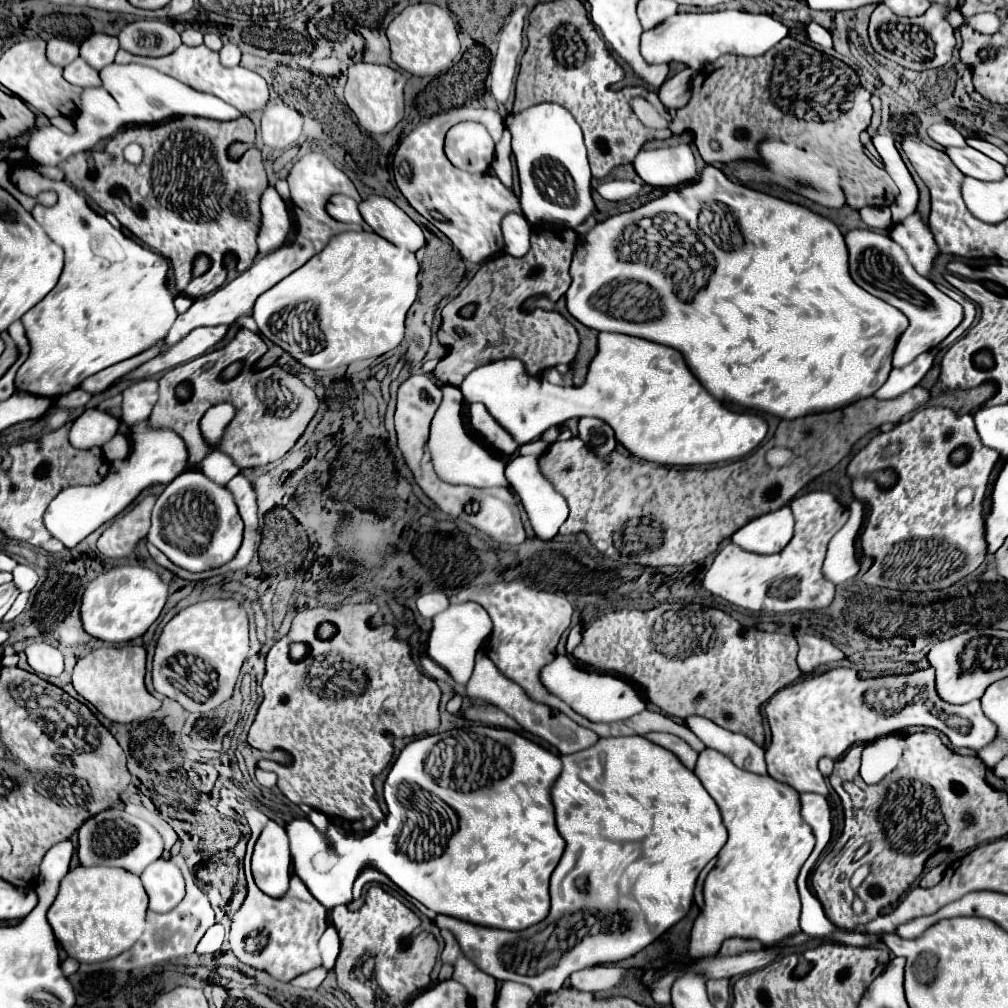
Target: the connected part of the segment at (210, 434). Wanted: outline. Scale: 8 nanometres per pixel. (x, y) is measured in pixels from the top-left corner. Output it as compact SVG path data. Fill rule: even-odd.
M221 403L221 405L211 407L211 409L205 413L205 417L201 419L203 437L205 437L211 445L217 445L217 441L221 439L225 427L231 423L233 417L235 417L235 409L233 409L233 405L229 405L229 403Z

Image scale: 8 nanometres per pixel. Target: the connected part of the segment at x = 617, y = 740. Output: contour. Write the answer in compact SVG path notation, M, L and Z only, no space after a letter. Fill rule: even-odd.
M607 737L607 739L599 739L595 745L591 745L585 751L579 751L575 755L561 755L563 761L563 771L559 775L559 779L555 781L553 789L551 789L551 797L553 797L553 805L555 805L555 821L557 821L557 829L561 833L561 837L565 839L567 847L565 853L557 865L557 869L551 875L551 911L547 915L547 919L543 919L541 923L519 931L519 933L511 933L511 931L501 931L501 929L489 929L489 927L481 927L481 925L473 925L473 923L465 923L453 917L445 917L445 915L437 915L437 927L449 929L459 945L461 951L487 975L495 977L497 981L519 981L523 985L529 985L537 997L547 995L547 993L555 993L563 987L565 979L573 973L579 971L583 967L589 965L599 965L599 963L617 963L623 961L627 957L633 957L635 953L639 953L641 949L645 949L647 945L651 945L655 939L659 939L667 929L671 929L675 923L679 923L693 905L693 893L695 893L695 883L699 873L703 871L703 867L717 857L717 853L723 849L723 845L727 843L727 829L723 825L721 813L717 803L713 801L713 797L705 791L705 787L701 785L701 781L697 779L697 775L693 771L689 771L687 767L683 767L683 763L667 749L655 745L653 741L645 739L645 737ZM585 915L593 917L593 923L587 921ZM587 925L599 925L599 931L595 935L587 935Z

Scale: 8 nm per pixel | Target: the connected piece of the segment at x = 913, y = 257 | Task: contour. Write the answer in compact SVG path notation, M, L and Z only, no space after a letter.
M913 213L911 217L907 217L901 223L895 223L895 227L889 229L889 237L905 249L913 267L921 275L929 277L931 263L933 263L935 255L939 253L939 249L937 249L933 235L929 233L929 227L921 221L919 213Z

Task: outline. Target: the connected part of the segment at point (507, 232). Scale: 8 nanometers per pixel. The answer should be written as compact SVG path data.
M507 215L503 219L505 253L513 257L523 257L531 249L531 227L521 215Z

